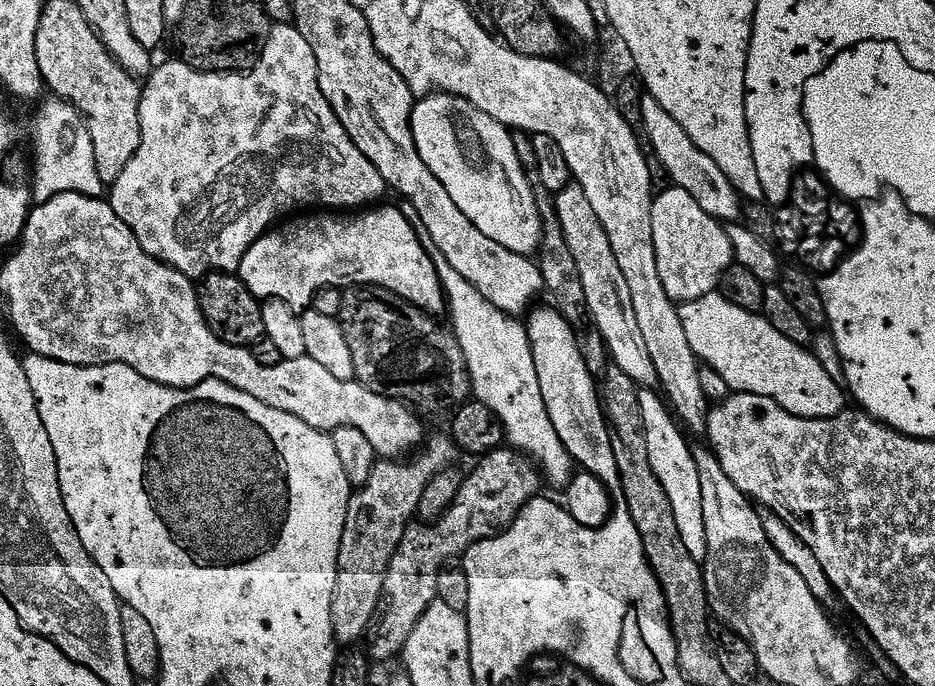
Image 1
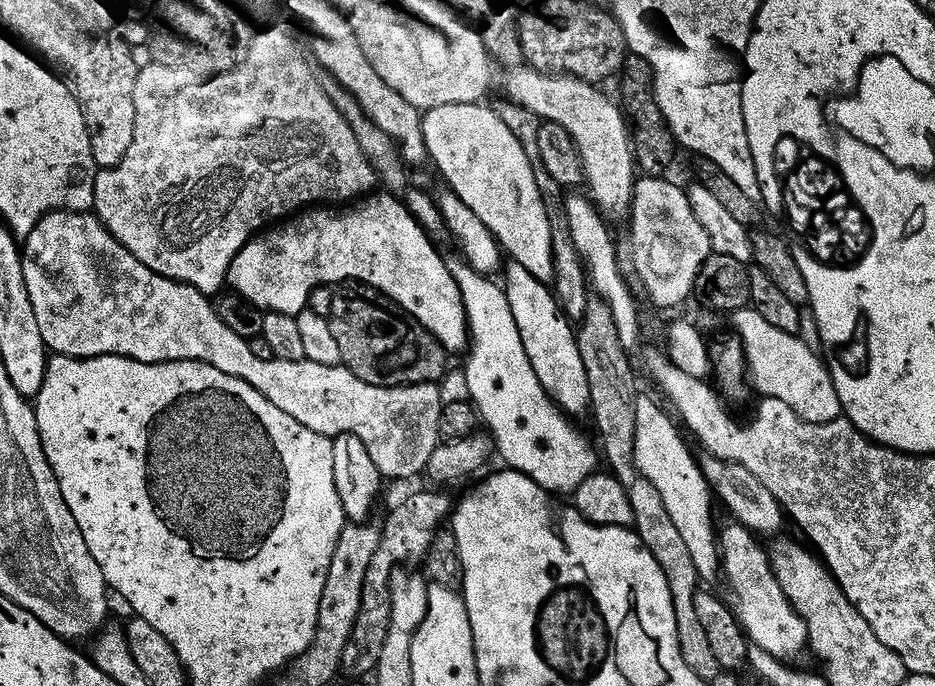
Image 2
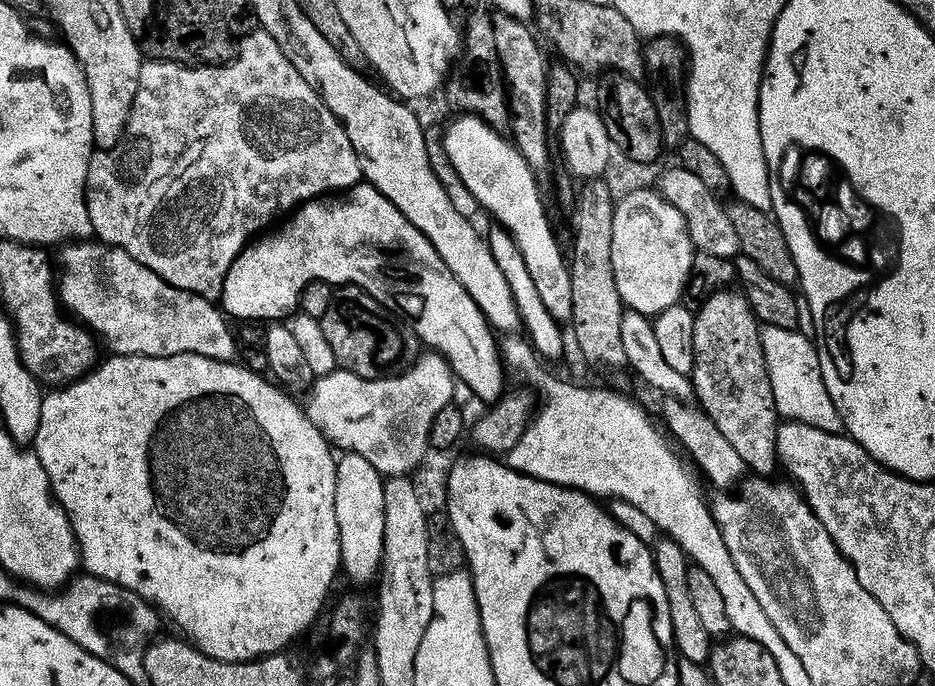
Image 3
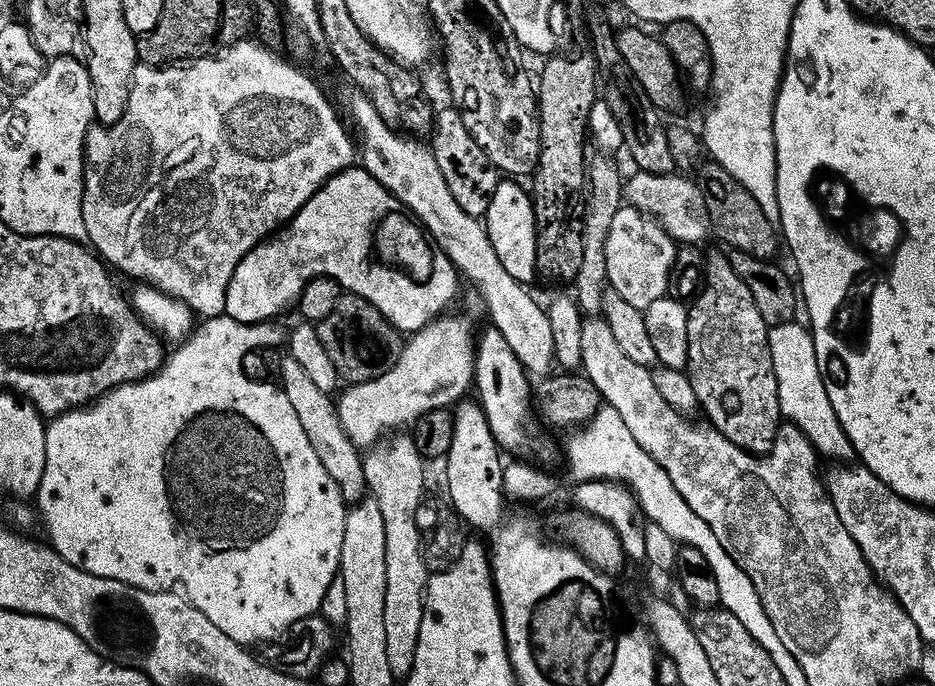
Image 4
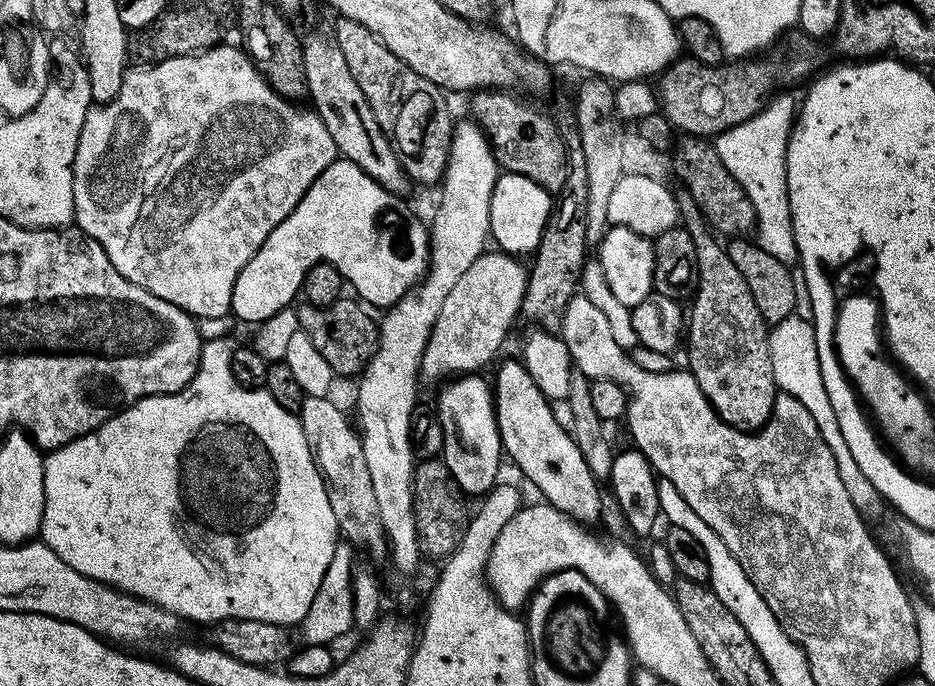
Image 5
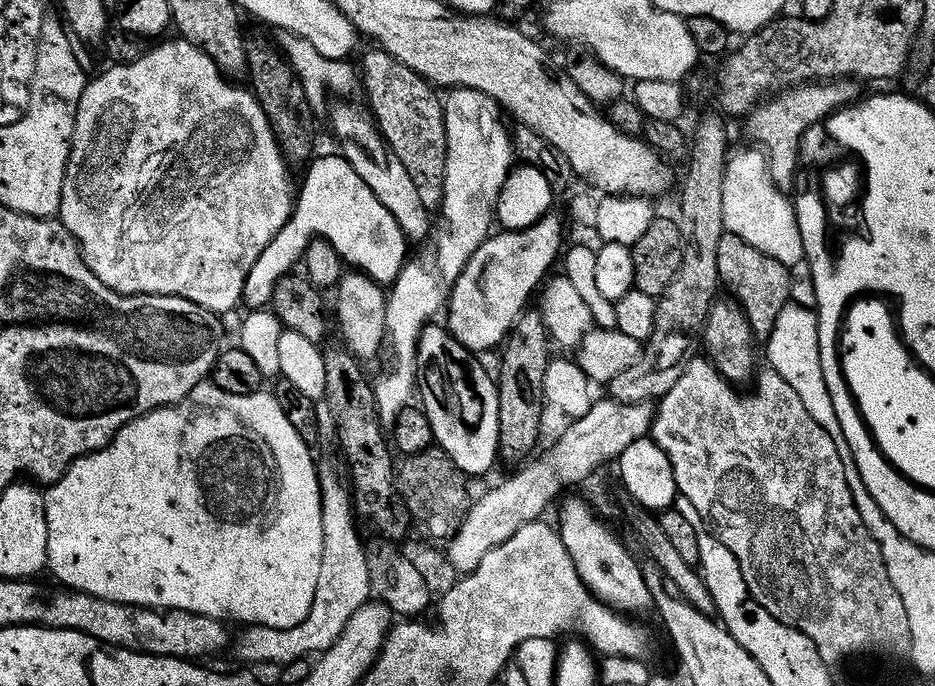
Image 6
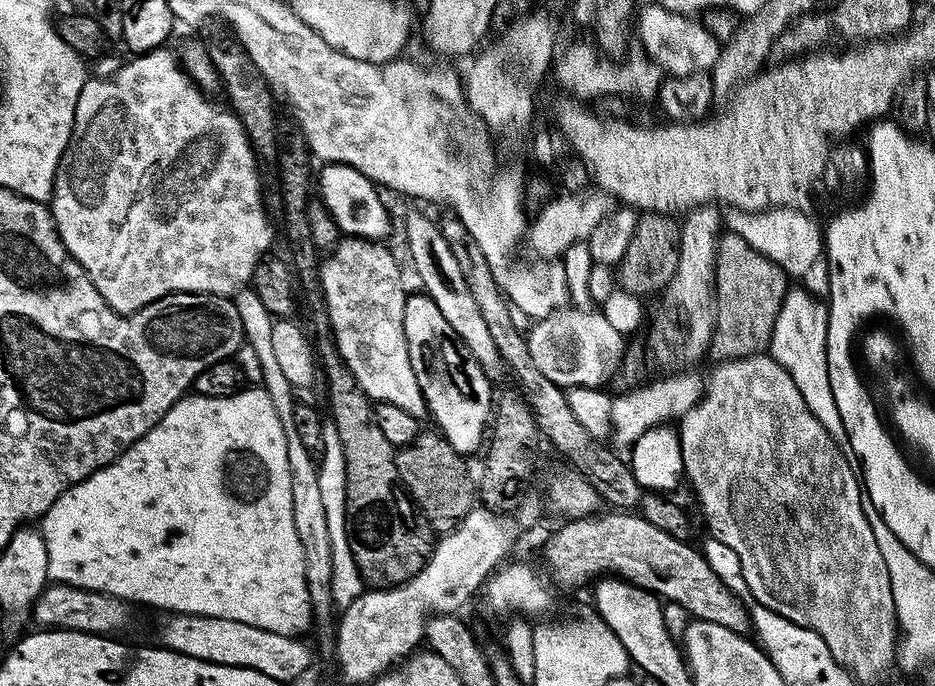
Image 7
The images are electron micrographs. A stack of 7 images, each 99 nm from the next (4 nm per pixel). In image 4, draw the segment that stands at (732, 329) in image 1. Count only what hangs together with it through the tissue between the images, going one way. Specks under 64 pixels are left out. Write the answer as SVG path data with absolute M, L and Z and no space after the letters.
M794 323L773 324L769 327L768 336L773 370L777 376L781 417L787 423L798 426L821 457L829 456L832 462L851 461L848 459L854 456L852 443L846 430L842 430L842 422L838 422L838 414L834 414L834 406L830 406L830 397L818 370L811 331Z

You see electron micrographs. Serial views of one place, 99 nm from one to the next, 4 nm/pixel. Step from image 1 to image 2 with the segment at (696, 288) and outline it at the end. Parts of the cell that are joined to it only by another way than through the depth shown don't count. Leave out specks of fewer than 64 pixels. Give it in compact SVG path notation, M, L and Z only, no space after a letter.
M642 176L635 184L631 210L628 215L628 260L633 272L642 284L653 304L660 308L672 308L682 303L695 291L697 274L703 262L711 255L711 240L705 227L699 222L690 206L687 191L668 181L667 177Z

